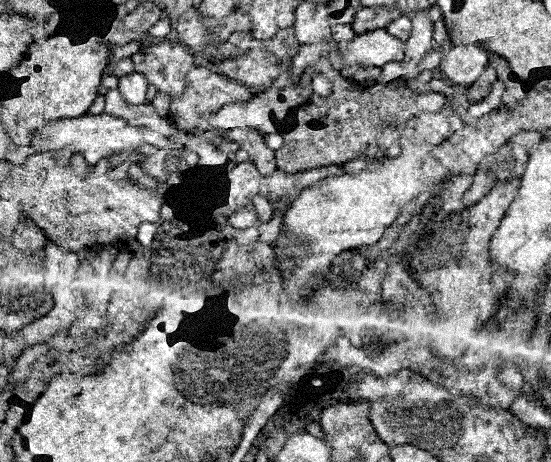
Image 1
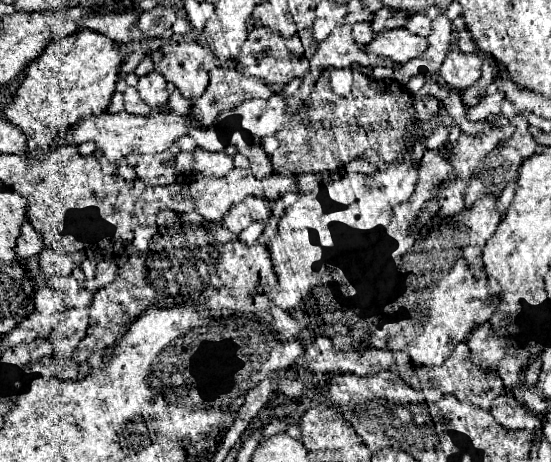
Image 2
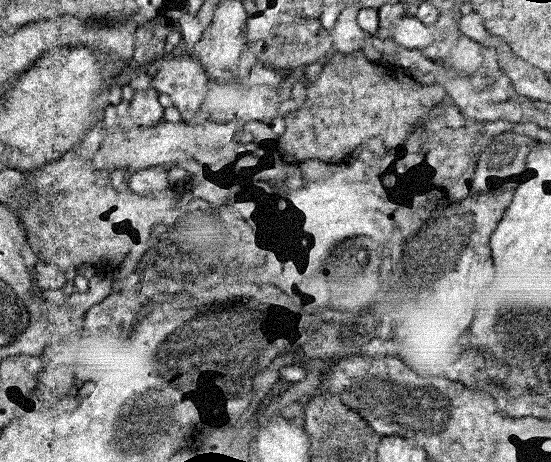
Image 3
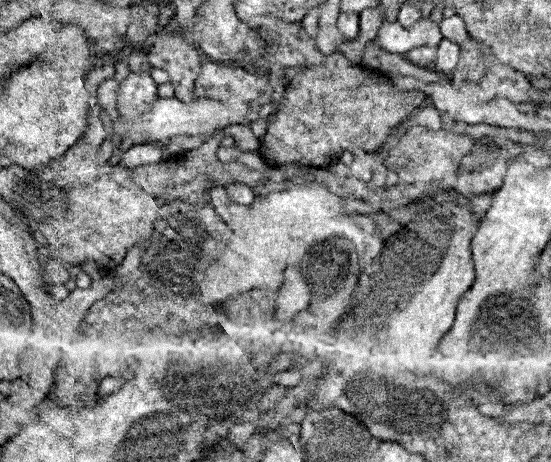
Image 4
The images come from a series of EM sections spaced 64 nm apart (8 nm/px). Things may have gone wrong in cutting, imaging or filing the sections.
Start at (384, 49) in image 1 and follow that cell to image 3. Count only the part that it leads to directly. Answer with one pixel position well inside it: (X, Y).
(408, 31)

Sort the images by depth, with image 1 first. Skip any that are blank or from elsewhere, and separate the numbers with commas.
1, 2, 3, 4

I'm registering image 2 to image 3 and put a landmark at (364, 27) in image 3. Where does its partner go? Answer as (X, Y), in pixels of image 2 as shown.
(358, 41)

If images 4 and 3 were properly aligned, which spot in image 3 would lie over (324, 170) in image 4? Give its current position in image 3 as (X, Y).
(343, 166)

